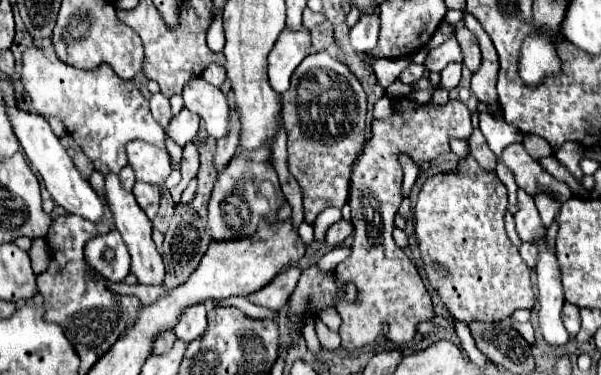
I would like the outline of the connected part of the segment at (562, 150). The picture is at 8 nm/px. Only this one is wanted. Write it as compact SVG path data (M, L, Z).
M570 141L564 143L556 152L557 160L573 174L573 176L580 184L584 176L579 167L583 155L583 146Z

